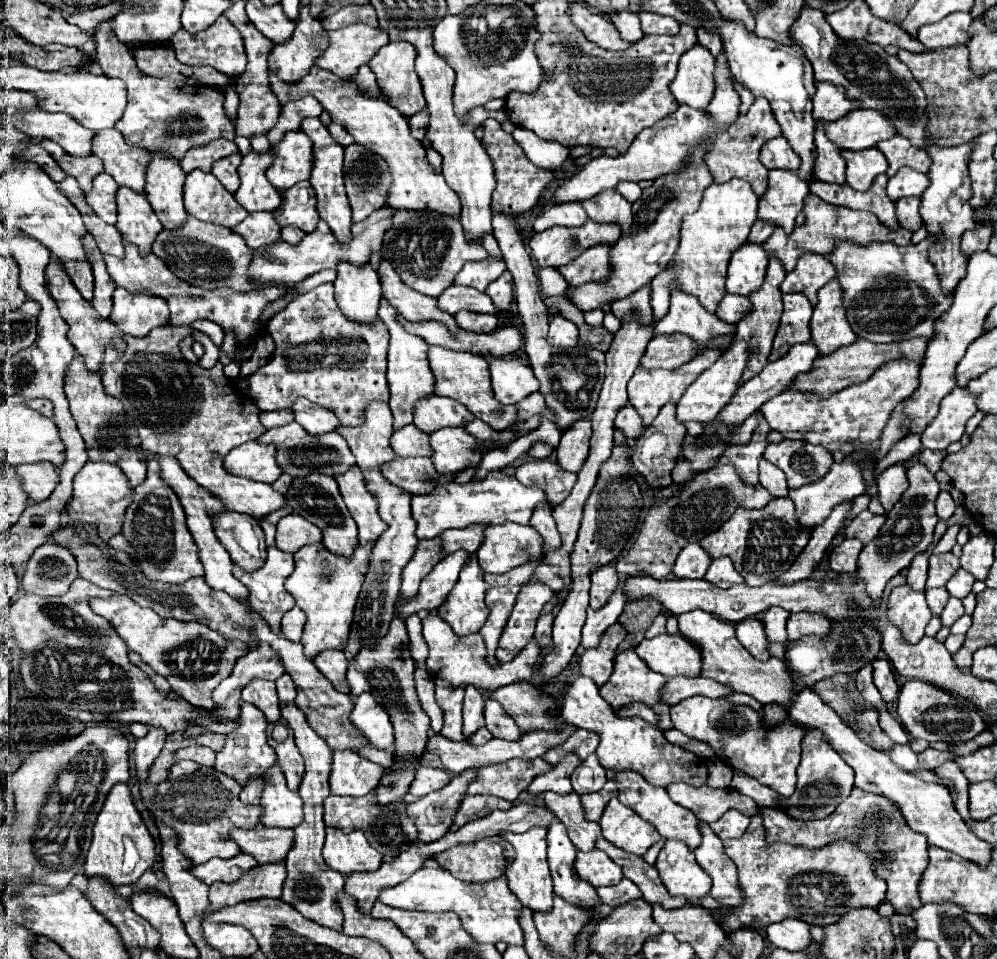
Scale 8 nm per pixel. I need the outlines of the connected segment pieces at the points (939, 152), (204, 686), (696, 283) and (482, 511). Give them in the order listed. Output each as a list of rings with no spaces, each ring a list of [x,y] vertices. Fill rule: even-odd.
[[[971,142],[963,146],[955,146],[955,148],[943,148],[943,146],[929,148],[929,156],[933,164],[927,172],[929,186],[925,188],[921,196],[919,212],[921,212],[927,232],[935,236],[935,242],[929,248],[929,262],[935,266],[945,294],[951,294],[967,274],[969,256],[963,256],[961,252],[961,236],[967,230],[975,230],[973,208],[969,206],[973,192],[971,192],[971,180],[967,172],[967,160],[971,158],[971,148],[973,148]]]
[[[121,594],[111,596],[111,600],[91,600],[91,608],[95,614],[107,618],[115,626],[119,636],[127,642],[129,650],[137,652],[145,664],[169,680],[173,692],[179,692],[187,702],[205,710],[217,708],[211,698],[213,690],[233,672],[235,662],[249,652],[245,642],[227,640],[207,624],[159,618],[151,608],[141,608],[131,598]]]
[[[729,180],[725,184],[711,184],[701,200],[697,212],[683,216],[681,220],[681,244],[675,254],[675,264],[655,276],[651,282],[651,308],[653,316],[661,320],[669,312],[671,288],[697,296],[703,308],[715,314],[719,302],[727,294],[725,276],[731,254],[747,240],[753,222],[757,220],[759,198],[745,180]]]
[[[501,470],[489,472],[489,476],[481,482],[467,482],[467,484],[449,482],[437,486],[433,494],[413,496],[411,514],[413,520],[417,522],[415,536],[419,540],[435,538],[449,528],[467,528],[469,524],[505,524],[505,522],[527,524],[539,502],[547,502],[539,486],[523,486],[519,484],[519,480],[507,476]]]

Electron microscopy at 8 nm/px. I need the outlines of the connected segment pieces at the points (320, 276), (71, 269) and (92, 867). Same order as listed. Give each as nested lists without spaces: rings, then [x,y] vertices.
[[[321,270],[321,272],[305,278],[305,280],[303,280],[301,284],[297,284],[295,288],[297,288],[299,292],[309,292],[309,290],[313,290],[313,288],[325,284],[325,282],[333,282],[333,280],[335,280],[335,270]]]
[[[65,262],[65,270],[81,296],[85,300],[93,300],[93,272],[89,262]]]
[[[115,784],[93,826],[93,842],[85,860],[85,876],[105,876],[113,886],[135,884],[155,860],[155,842],[131,800],[127,784]]]

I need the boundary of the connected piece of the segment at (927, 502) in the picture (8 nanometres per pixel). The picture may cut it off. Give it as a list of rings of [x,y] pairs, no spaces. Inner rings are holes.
[[[919,462],[907,470],[907,478],[909,478],[909,490],[901,496],[901,500],[893,506],[893,510],[887,512],[887,522],[883,524],[881,532],[863,548],[863,552],[857,560],[857,578],[855,580],[865,584],[865,592],[871,598],[873,606],[881,602],[885,584],[899,572],[907,570],[911,560],[917,554],[925,552],[929,548],[929,544],[933,542],[933,528],[937,524],[935,500],[939,494],[939,482]]]

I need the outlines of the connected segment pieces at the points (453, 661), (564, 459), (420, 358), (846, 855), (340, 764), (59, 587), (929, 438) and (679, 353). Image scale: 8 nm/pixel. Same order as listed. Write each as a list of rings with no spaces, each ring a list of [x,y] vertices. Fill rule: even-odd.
[[[427,616],[423,620],[423,636],[425,636],[425,642],[429,646],[429,658],[427,658],[427,672],[433,676],[433,678],[443,678],[447,682],[451,682],[453,686],[467,686],[467,684],[473,684],[483,696],[487,692],[493,692],[501,686],[507,686],[507,684],[517,684],[517,682],[529,682],[533,672],[535,672],[535,666],[541,658],[541,650],[537,646],[535,640],[531,640],[527,644],[527,648],[523,648],[523,652],[511,660],[511,662],[499,663],[497,668],[494,668],[485,660],[487,654],[485,643],[479,632],[477,634],[471,634],[471,636],[461,636],[457,638],[455,632],[451,630],[451,626],[441,620],[439,616]]]
[[[577,420],[567,428],[557,446],[557,462],[567,472],[579,472],[589,454],[591,420]]]
[[[381,298],[381,306],[379,306],[379,318],[385,322],[385,326],[391,332],[391,342],[389,342],[389,370],[387,370],[387,378],[389,378],[389,390],[391,390],[391,412],[395,418],[393,428],[399,430],[407,424],[413,422],[413,410],[415,404],[425,398],[431,396],[435,390],[435,380],[431,374],[431,368],[427,364],[427,342],[419,340],[419,336],[411,336],[409,332],[405,332],[405,328],[399,324],[397,320],[397,310],[385,300]]]
[[[755,814],[751,818],[751,824],[741,838],[726,840],[723,846],[727,856],[731,856],[731,860],[737,864],[739,880],[741,880],[739,886],[745,894],[743,904],[735,910],[737,914],[727,914],[723,918],[723,928],[727,932],[733,932],[737,928],[755,928],[755,930],[767,928],[769,924],[775,924],[785,918],[805,920],[807,924],[823,928],[827,924],[837,924],[849,910],[877,908],[883,902],[883,896],[887,890],[885,888],[887,884],[883,884],[883,880],[875,878],[875,874],[871,872],[871,868],[875,866],[875,860],[869,854],[859,852],[855,844],[841,840],[819,852],[795,848],[791,844],[767,844],[761,814]],[[803,916],[835,916],[835,918],[803,918]]]
[[[353,750],[333,752],[333,772],[329,778],[331,792],[339,796],[365,796],[375,790],[387,768],[361,758]]]
[[[57,544],[39,546],[23,572],[23,590],[37,596],[61,596],[77,578],[77,562],[67,548]]]
[[[955,386],[941,402],[937,418],[921,434],[923,448],[945,450],[949,444],[961,440],[967,420],[977,412],[975,396]]]
[[[657,334],[645,348],[641,368],[679,368],[695,358],[697,346],[685,334]]]

